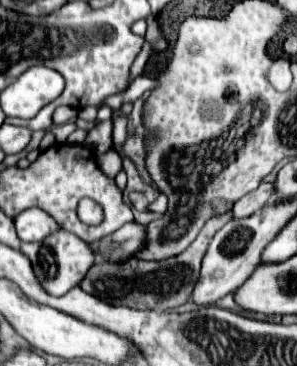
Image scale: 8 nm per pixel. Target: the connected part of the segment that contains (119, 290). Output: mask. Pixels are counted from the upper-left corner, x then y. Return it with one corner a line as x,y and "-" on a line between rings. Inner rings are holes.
230,212
220,218
210,218
206,226
200,230
198,238
176,258
160,260
160,262
144,262
144,260
128,260
124,264
110,264
106,260
96,260
88,270
86,278
80,282
80,288
100,300
114,306
132,306
142,310
170,310
182,306
190,300
190,292
200,276
200,262
206,254
210,238
230,220

